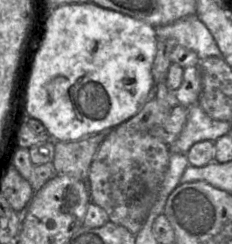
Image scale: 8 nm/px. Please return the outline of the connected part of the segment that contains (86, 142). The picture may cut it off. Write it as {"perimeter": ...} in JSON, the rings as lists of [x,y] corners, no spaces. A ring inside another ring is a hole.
{"perimeter":[[[107,133],[92,134],[77,141],[57,141],[52,162],[56,174],[66,174],[87,183],[90,165]]]}

